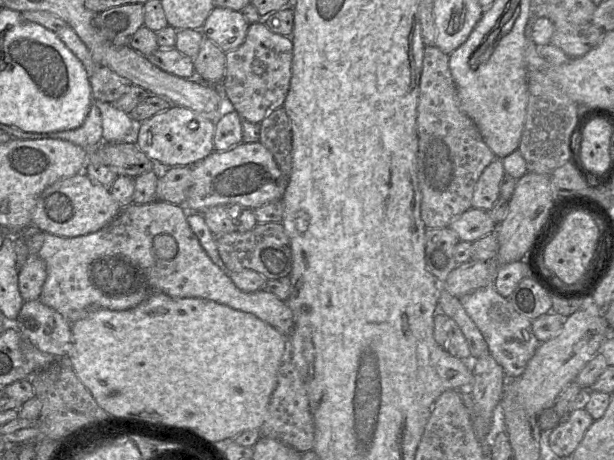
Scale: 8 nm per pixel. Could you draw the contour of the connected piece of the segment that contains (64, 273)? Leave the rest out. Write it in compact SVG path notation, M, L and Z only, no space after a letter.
M155 200L122 207L108 225L87 235L63 237L44 231L28 233L24 230L22 236L29 254L38 255L46 264L47 277L39 299L73 323L92 309L123 311L135 308L154 293L164 293L173 298L203 298L251 313L289 337L294 328L294 316L287 303L264 289L251 293L238 289L229 277L229 271L216 266L202 248L187 222L187 216L184 206Z

